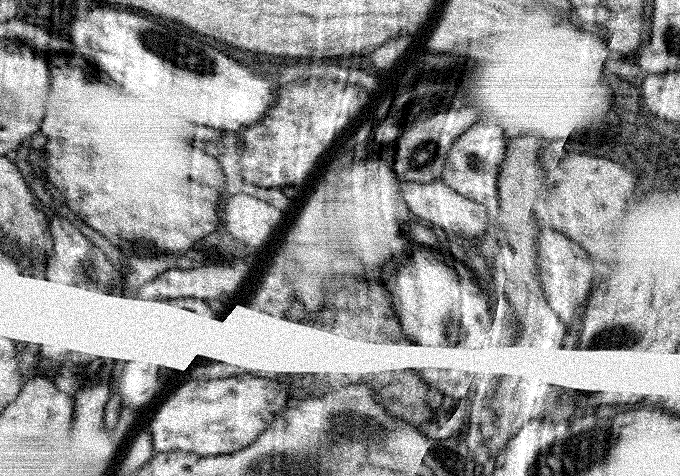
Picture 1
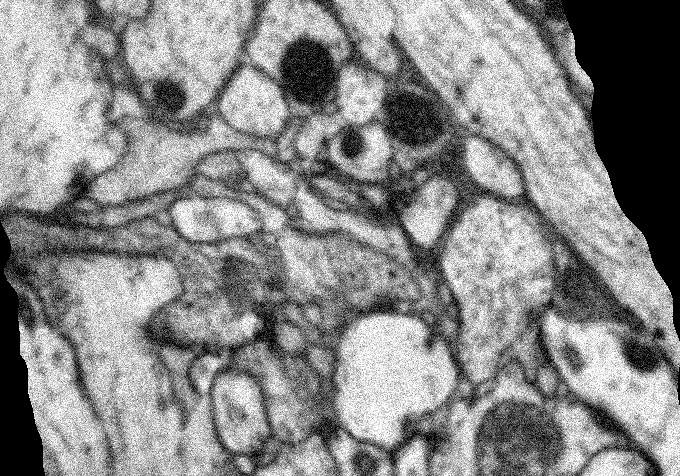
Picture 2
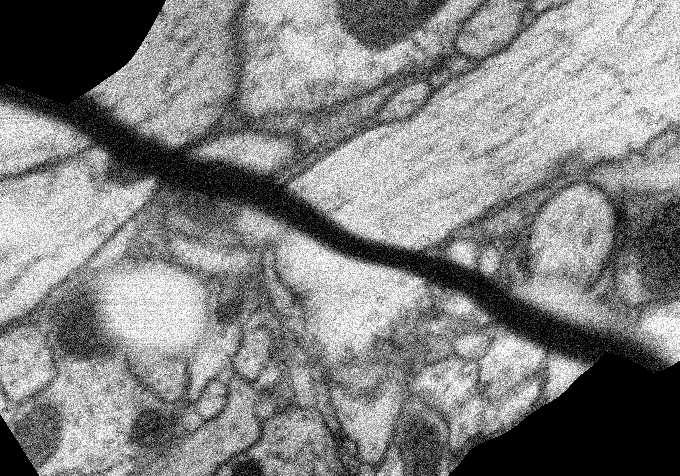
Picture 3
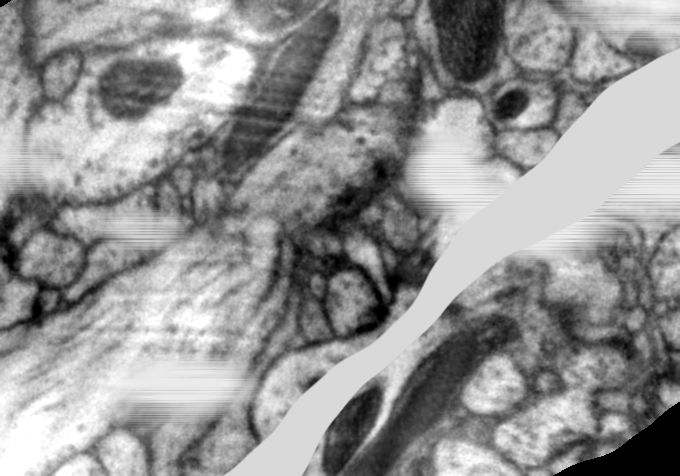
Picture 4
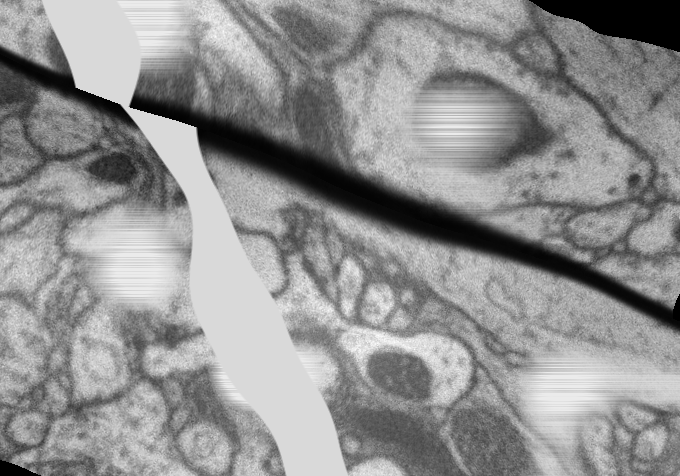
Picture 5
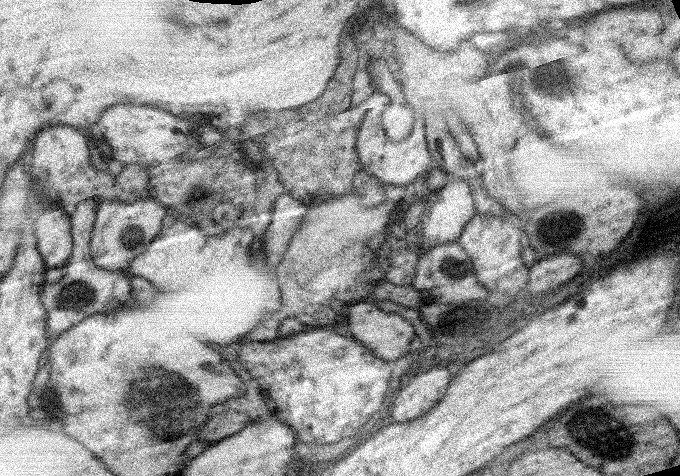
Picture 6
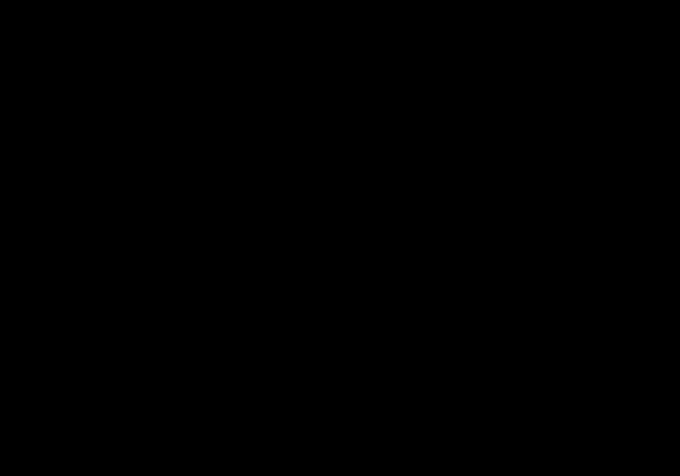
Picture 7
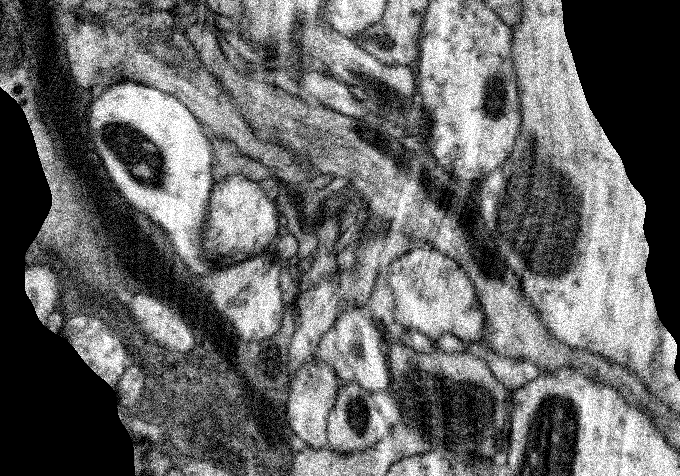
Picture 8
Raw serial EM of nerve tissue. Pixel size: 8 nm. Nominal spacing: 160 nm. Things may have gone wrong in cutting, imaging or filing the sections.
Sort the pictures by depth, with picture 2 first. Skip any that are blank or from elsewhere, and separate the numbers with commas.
2, 6, 1, 8, 4, 5, 3

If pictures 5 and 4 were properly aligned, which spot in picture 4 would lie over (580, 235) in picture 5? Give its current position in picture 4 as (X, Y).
(82, 251)

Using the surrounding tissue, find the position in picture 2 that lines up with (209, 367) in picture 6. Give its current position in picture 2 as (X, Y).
(480, 388)

